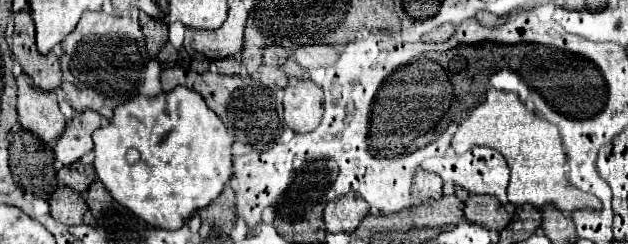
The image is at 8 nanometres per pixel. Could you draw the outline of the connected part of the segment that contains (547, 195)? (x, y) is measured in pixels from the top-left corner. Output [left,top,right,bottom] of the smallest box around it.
[451,89,601,211]

